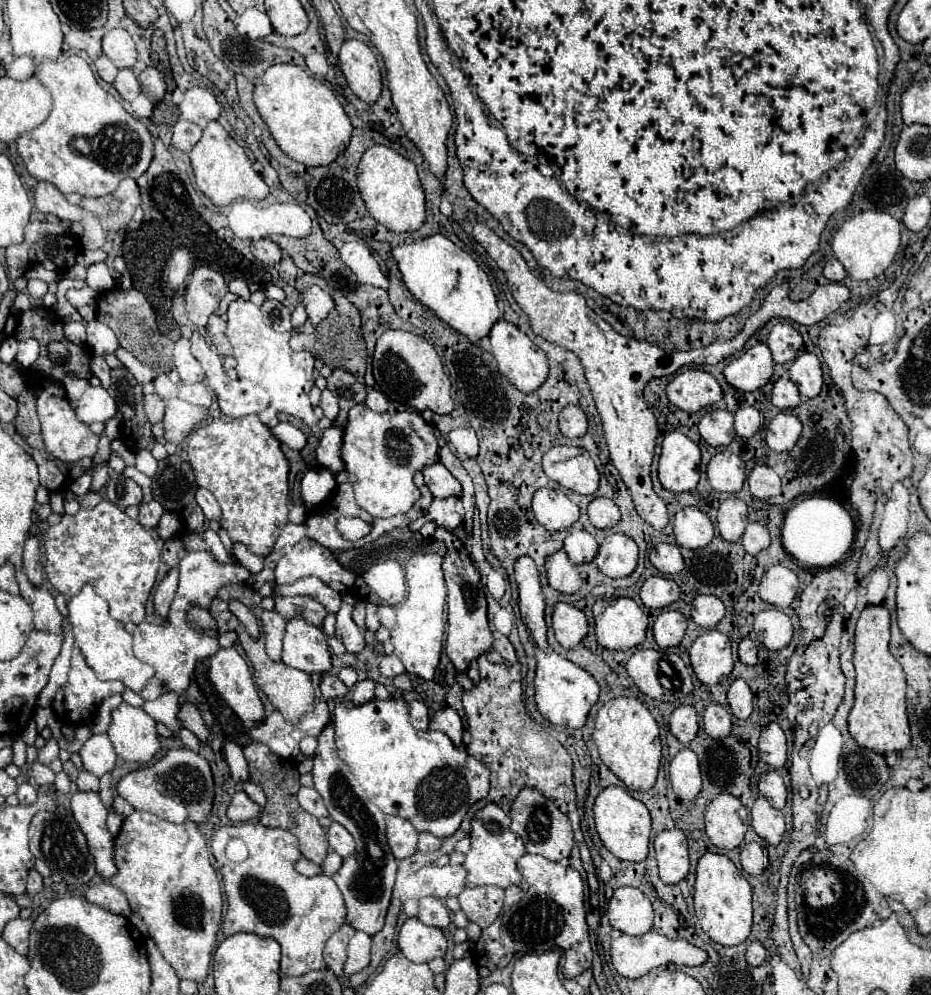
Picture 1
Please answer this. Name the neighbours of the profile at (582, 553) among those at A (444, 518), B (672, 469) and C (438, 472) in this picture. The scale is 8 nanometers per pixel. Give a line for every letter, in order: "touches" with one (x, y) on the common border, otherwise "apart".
A: apart
B: apart
C: apart

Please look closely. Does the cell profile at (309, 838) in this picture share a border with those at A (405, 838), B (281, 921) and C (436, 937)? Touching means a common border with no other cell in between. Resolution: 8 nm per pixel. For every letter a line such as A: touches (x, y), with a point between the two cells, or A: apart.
A: apart
B: touches (286, 830)
C: apart

